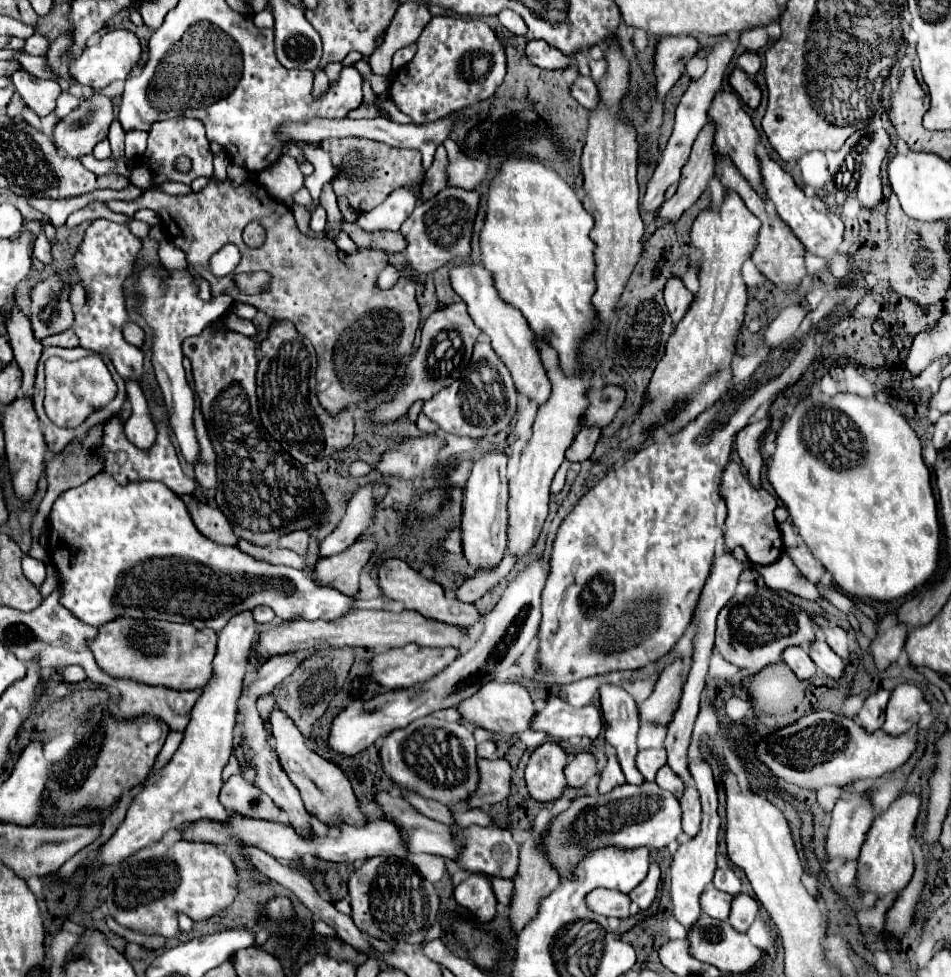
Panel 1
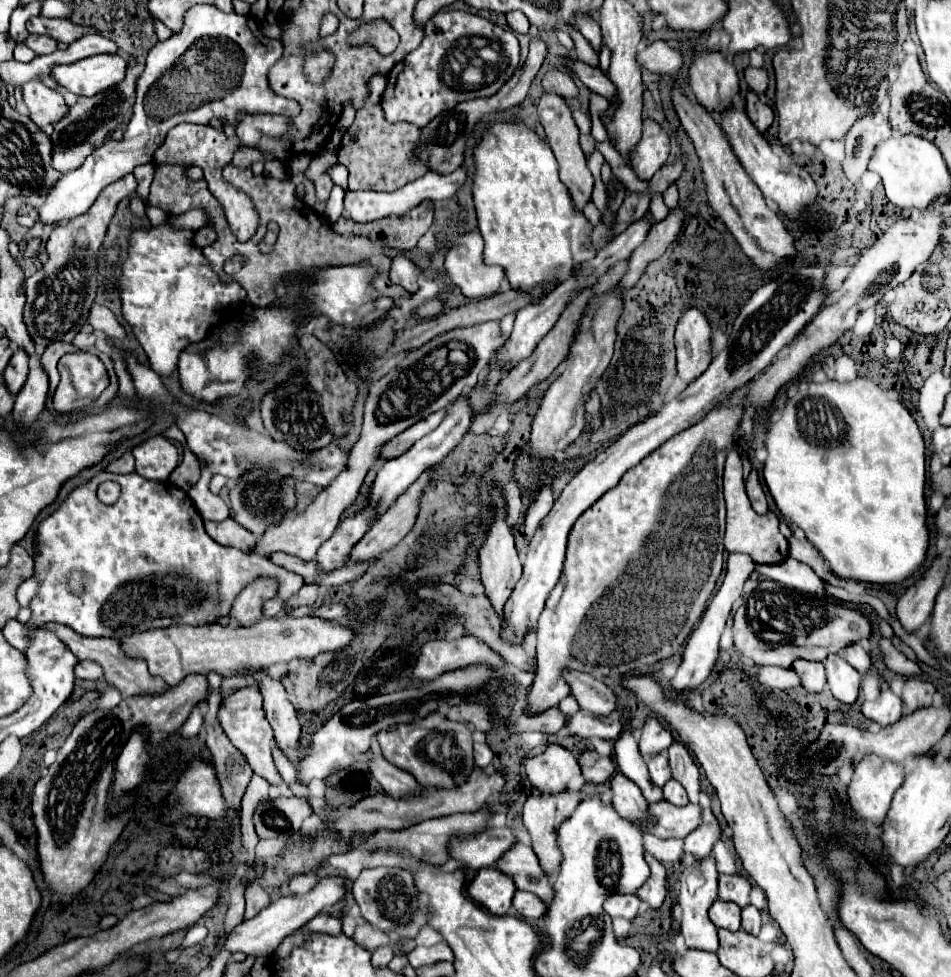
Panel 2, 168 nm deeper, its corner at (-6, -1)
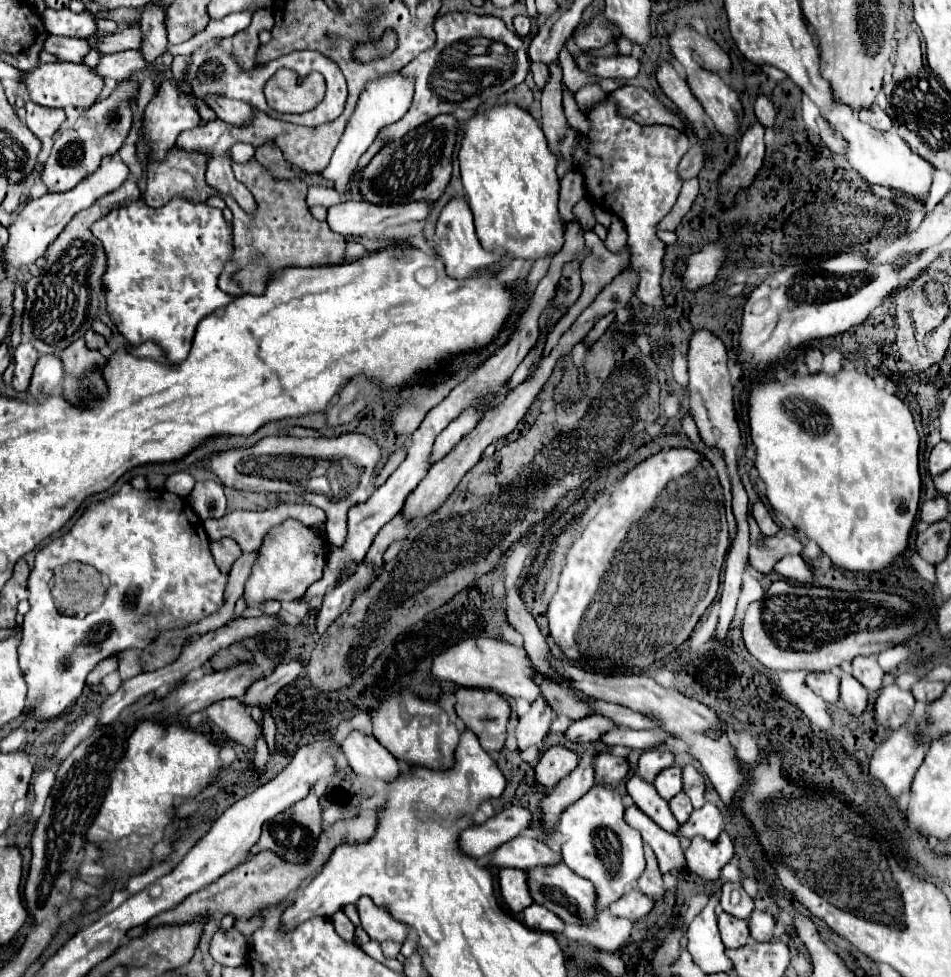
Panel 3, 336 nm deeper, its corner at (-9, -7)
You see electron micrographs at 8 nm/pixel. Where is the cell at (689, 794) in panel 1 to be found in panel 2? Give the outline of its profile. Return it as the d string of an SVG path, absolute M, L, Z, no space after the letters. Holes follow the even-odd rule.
M710 808L702 810L702 824L690 836L684 838L684 850L696 858L708 858L716 840L720 838L720 824Z

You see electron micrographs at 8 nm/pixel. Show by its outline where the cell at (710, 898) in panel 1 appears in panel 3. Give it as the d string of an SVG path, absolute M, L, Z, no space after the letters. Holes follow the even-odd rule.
M721 912L717 916L719 920L719 932L721 932L721 940L727 948L739 948L743 944L749 942L749 928L747 928L747 920L735 918L727 912Z

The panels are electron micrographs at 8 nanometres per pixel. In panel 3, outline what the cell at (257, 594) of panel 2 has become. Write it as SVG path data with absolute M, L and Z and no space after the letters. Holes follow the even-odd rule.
M285 520L275 530L269 530L261 548L259 560L253 566L253 572L245 584L245 602L247 606L263 604L267 600L297 600L305 594L311 582L319 580L323 574L323 556L327 552L327 542L315 536L307 526L299 520Z

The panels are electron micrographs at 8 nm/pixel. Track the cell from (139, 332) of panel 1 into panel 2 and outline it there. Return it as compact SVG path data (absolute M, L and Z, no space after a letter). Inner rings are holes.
M94 304L92 310L90 310L90 318L88 322L92 324L92 328L100 334L106 334L110 338L116 338L116 340L122 340L126 334L124 334L124 328L118 324L118 320L114 318L114 314L100 306L100 304Z

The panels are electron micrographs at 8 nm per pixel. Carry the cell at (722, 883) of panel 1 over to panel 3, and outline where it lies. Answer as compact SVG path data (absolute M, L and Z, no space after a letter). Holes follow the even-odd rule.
M723 884L721 908L735 918L749 918L753 912L753 898L743 890L741 884Z

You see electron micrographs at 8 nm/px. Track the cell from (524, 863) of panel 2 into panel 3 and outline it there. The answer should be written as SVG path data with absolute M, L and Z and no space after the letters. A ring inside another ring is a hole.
M563 862L555 866L535 866L527 870L527 886L533 902L547 906L563 922L579 924L579 926L589 926L595 922L595 888L585 878L579 878L575 872L571 872Z

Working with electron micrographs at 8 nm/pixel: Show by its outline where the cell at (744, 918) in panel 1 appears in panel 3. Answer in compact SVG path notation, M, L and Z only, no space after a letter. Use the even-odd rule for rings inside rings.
M753 910L753 914L749 916L749 932L751 938L757 942L767 942L771 940L771 930L775 926L775 920L771 914L761 912L761 910Z

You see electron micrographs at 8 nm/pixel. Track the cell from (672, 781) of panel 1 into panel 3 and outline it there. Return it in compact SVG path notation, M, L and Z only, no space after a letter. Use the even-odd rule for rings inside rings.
M679 792L677 796L673 796L673 798L669 800L669 808L671 808L671 812L673 812L673 816L677 818L679 824L683 824L683 822L691 816L691 812L693 812L691 800L687 798L685 792Z

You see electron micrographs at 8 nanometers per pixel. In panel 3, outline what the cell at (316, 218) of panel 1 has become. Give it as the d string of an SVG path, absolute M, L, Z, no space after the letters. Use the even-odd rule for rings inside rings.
M399 72L395 74L387 74L379 80L371 80L369 86L365 86L363 94L359 96L357 108L345 128L345 134L341 138L341 142L337 144L331 162L325 170L321 170L319 174L325 180L331 180L335 184L335 190L343 196L347 192L347 184L351 178L351 172L357 168L357 160L367 152L367 148L373 144L373 140L377 138L379 130L387 124L397 122L411 106L411 98L413 98L413 90L411 90L411 80L403 78Z

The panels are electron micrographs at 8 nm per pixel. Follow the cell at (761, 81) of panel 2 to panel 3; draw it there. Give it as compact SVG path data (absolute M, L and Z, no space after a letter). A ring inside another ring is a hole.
M759 94L755 100L755 116L765 128L773 128L775 124L775 108L765 94Z

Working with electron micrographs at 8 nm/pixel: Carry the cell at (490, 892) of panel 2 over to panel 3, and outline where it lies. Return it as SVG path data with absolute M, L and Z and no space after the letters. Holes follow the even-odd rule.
M517 868L499 870L499 892L501 892L505 906L513 914L519 914L531 904L525 870L517 870Z

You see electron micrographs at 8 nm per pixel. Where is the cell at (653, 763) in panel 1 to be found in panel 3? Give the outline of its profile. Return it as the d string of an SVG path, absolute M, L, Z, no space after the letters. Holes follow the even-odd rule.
M669 766L669 768L661 770L653 784L655 784L661 798L671 800L683 788L683 784L681 784L681 768L679 766Z

